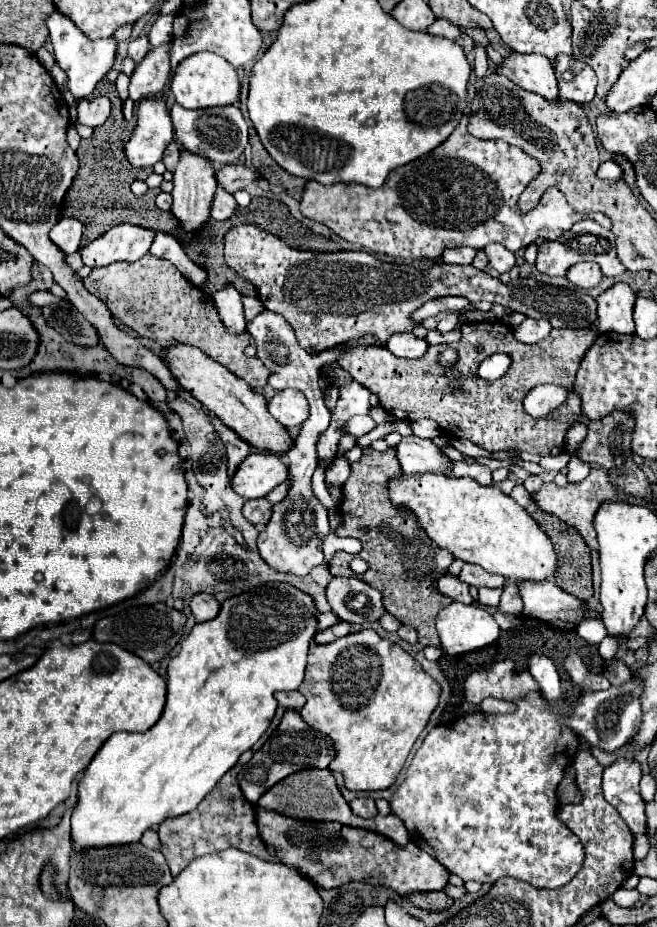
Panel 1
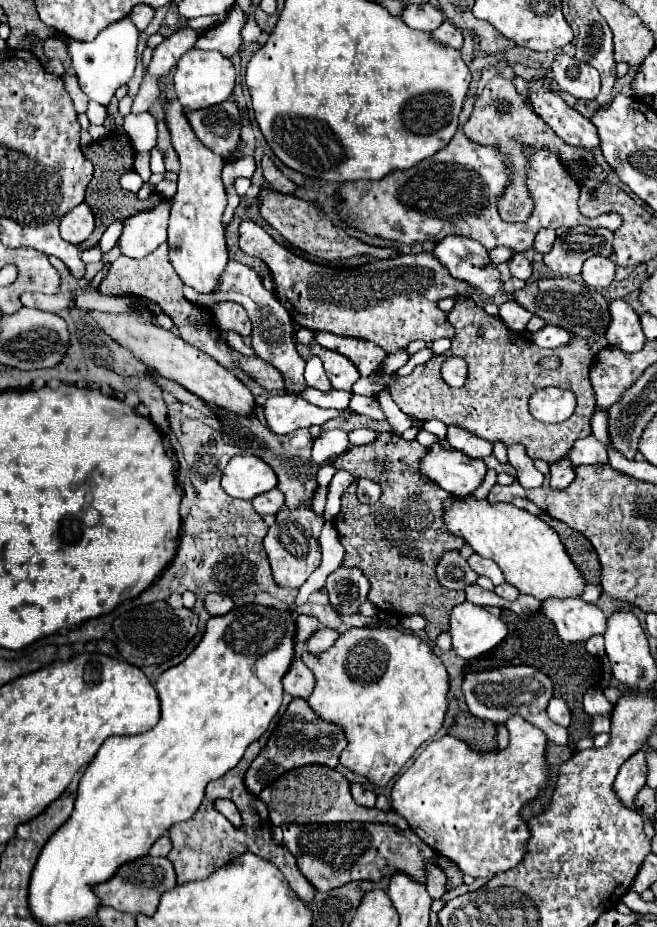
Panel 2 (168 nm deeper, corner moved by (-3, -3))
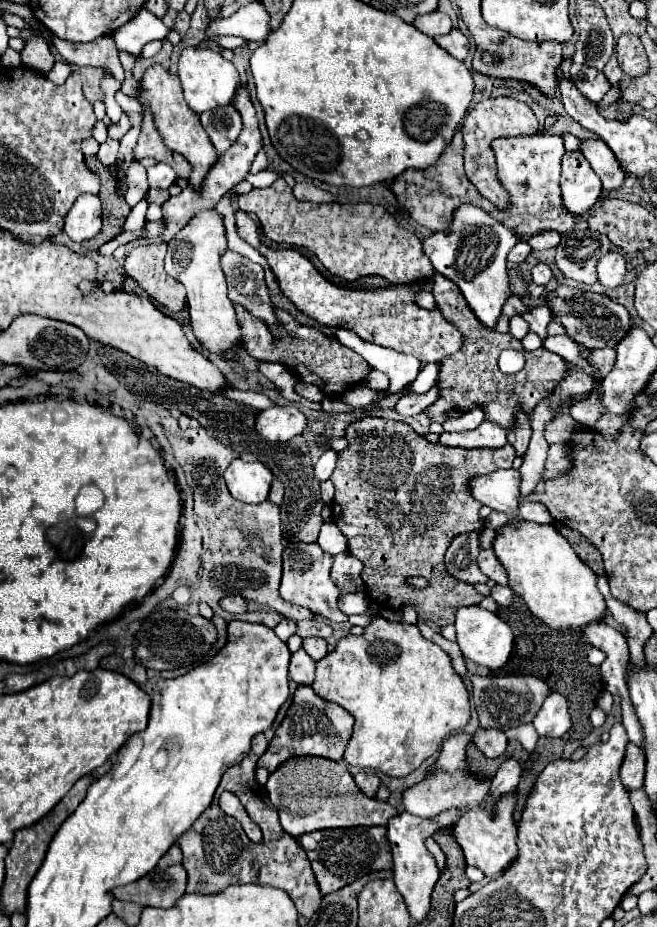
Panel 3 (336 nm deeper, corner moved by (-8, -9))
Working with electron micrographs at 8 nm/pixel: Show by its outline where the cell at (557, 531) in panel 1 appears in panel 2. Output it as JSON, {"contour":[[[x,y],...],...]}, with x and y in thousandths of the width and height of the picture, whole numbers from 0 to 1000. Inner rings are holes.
{"contour":[[[825,556],[825,560],[852,577],[868,603],[877,607],[877,612],[889,618],[889,625],[895,629],[913,629],[913,605],[901,590],[901,586],[871,569],[865,569],[855,562],[846,562],[834,556]]]}

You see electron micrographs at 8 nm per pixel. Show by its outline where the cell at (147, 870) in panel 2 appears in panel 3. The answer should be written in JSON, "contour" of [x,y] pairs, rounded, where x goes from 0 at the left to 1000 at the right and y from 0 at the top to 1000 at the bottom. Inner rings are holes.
{"contour":[[[260,933],[254,937],[236,935],[205,953],[196,953],[172,968],[181,972],[202,972],[218,978],[260,978],[282,963],[285,942],[279,933]]]}

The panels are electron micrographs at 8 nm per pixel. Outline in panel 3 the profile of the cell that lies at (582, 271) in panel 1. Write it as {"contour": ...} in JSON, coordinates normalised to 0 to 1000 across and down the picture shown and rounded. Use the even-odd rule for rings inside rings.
{"contour":[[[924,273],[921,277],[912,279],[909,284],[909,303],[921,312],[936,312],[948,305],[954,297],[951,290],[951,277],[945,273]]]}

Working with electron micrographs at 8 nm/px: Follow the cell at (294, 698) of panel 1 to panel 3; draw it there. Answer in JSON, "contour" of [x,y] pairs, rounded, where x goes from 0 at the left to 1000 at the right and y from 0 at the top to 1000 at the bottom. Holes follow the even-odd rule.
{"contour":[[[455,700],[452,704],[443,707],[440,730],[452,739],[476,739],[476,735],[479,735],[479,713],[461,700]]]}

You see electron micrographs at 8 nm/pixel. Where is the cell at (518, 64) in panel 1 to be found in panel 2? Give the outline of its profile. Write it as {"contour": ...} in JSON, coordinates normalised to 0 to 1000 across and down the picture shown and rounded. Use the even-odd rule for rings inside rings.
{"contour":[[[822,87],[804,90],[804,96],[807,96],[813,120],[843,139],[843,143],[852,150],[858,150],[865,156],[886,159],[898,165],[910,161],[913,150],[898,128],[886,126],[871,115],[865,115],[843,98],[837,98]]]}

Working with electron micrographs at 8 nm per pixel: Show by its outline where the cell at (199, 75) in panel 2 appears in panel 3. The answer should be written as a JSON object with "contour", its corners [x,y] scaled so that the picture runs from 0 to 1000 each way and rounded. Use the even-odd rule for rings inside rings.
{"contour":[[[318,51],[279,53],[279,57],[272,61],[272,79],[269,81],[275,85],[282,111],[300,124],[306,124],[309,120],[336,115],[336,113],[349,113],[355,109],[355,102],[361,100],[361,94],[364,94],[364,79],[355,72],[355,68],[339,64],[336,57],[330,57]]]}

